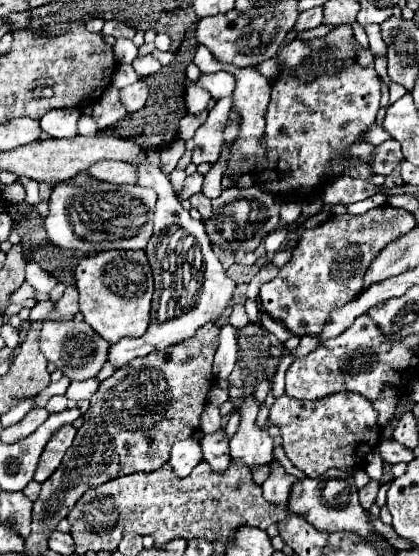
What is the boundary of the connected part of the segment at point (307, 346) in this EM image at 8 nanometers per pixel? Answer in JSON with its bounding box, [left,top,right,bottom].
[286,335,320,357]

